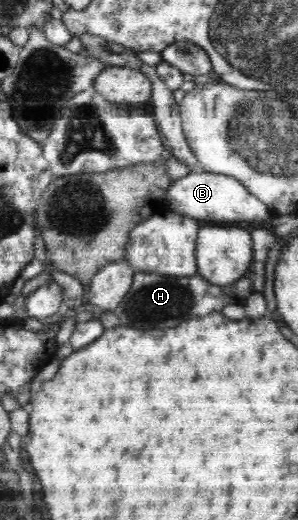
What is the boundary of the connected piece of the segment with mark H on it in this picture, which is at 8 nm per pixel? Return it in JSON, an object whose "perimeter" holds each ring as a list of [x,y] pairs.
{"perimeter":[[[253,254],[249,271],[237,281],[234,281],[232,284],[227,284],[226,286],[212,284],[198,274],[194,276],[172,276],[158,273],[136,272],[130,290],[122,299],[122,303],[118,304],[118,307],[114,308],[113,311],[118,315],[122,326],[130,326],[130,328],[138,328],[138,330],[152,330],[152,328],[164,330],[164,328],[174,328],[174,326],[178,326],[178,324],[182,324],[182,322],[186,322],[186,320],[190,320],[190,318],[206,316],[206,314],[212,314],[212,312],[221,312],[224,307],[231,304],[244,306],[248,296],[256,292],[254,290],[252,276],[250,275],[252,274],[252,268],[254,268]]]}

